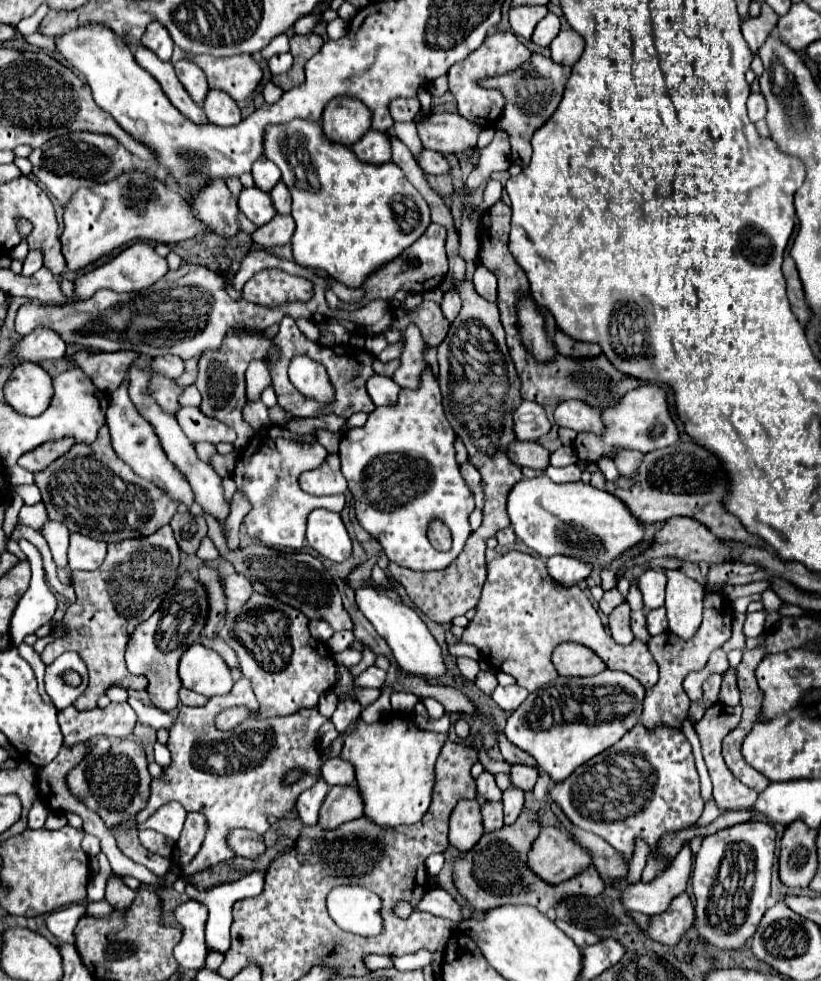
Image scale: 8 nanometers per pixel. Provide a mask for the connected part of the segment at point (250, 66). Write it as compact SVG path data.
M249 54L215 58L215 56L187 56L193 60L209 80L209 88L219 88L227 92L233 100L245 100L251 96L261 82L261 68Z

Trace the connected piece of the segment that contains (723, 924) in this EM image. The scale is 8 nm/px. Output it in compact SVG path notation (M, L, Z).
M745 822L731 828L719 830L713 836L703 838L703 846L695 856L695 866L691 872L691 884L695 894L695 928L699 936L717 950L733 952L745 946L751 938L767 910L769 880L773 868L773 850L775 850L775 828L767 822Z

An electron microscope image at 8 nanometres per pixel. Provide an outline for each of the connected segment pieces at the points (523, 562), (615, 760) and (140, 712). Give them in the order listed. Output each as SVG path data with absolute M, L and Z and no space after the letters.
M515 550L487 564L487 582L481 600L461 640L477 646L481 656L485 656L493 668L511 674L517 684L529 692L557 678L558 673L551 664L551 652L561 642L589 646L607 668L631 674L645 688L655 686L659 674L657 662L645 642L635 638L631 644L619 646L605 632L599 614L579 586L559 586L559 582L547 574L543 558Z
M637 724L615 746L581 764L567 780L555 784L549 796L573 826L601 836L625 858L633 856L635 838L641 836L649 842L651 854L643 870L643 882L651 882L669 866L657 858L659 838L665 832L689 828L703 812L699 774L691 744L681 730L667 726L647 732Z
M137 694L129 696L129 704L135 708L139 722L143 722L145 726L151 726L153 730L159 730L159 728L169 730L175 721L175 718L169 712L161 712L155 706L151 706L151 704L147 706L141 700L137 700Z

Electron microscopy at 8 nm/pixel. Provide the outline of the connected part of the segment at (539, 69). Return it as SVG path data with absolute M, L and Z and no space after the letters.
M533 52L531 58L527 62L523 62L523 66L515 68L511 74L491 76L485 80L479 80L479 86L499 90L505 98L503 116L499 116L499 122L495 122L495 128L509 134L511 162L513 164L519 164L521 168L525 168L529 164L529 160L531 160L531 136L557 110L557 106L563 98L563 90L565 90L565 84L569 80L569 74L571 74L571 66L559 66L557 62L551 62L551 58L547 58L539 52Z

